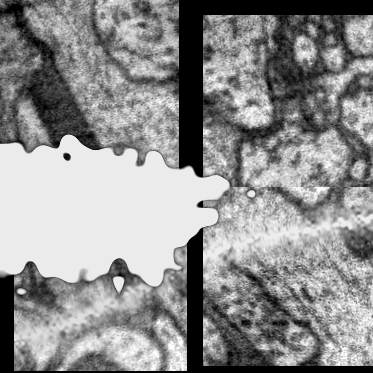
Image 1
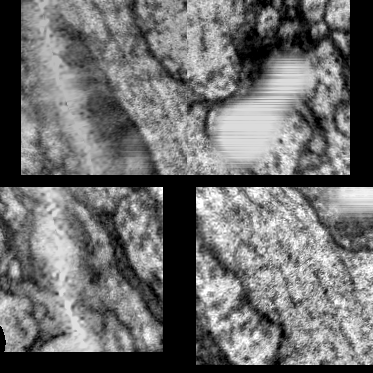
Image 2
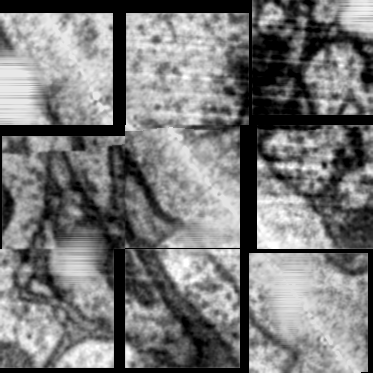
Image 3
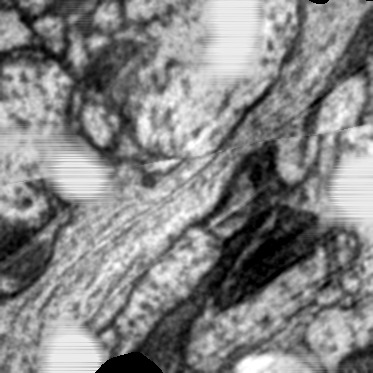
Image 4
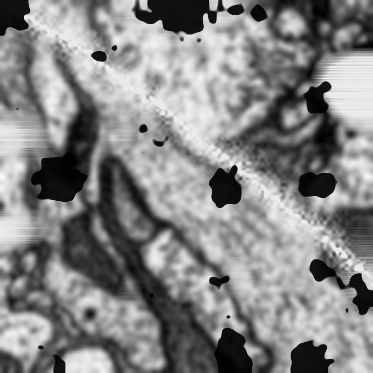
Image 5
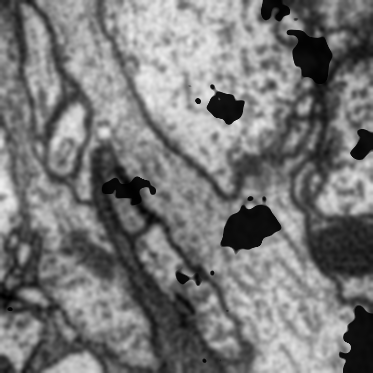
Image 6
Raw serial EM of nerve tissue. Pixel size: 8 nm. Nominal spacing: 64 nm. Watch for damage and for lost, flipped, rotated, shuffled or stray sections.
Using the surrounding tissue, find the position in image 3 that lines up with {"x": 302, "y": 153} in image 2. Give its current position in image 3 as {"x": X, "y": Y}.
{"x": 343, "y": 158}

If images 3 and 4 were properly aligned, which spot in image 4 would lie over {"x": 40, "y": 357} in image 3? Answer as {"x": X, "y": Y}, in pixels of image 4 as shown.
{"x": 328, "y": 359}

